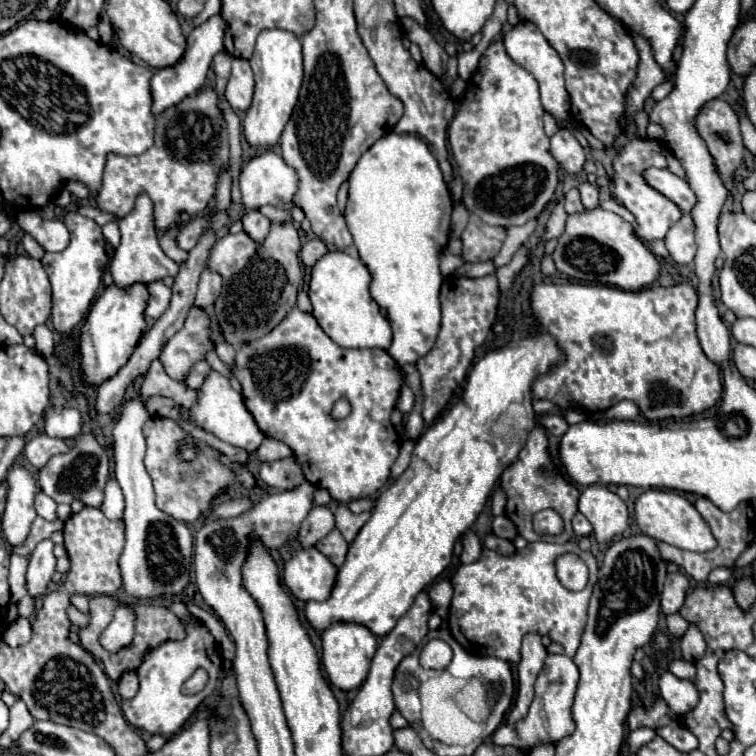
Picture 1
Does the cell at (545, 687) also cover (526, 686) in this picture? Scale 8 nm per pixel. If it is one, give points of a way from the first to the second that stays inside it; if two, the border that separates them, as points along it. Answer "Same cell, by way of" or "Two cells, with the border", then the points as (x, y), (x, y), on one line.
Two cells, with the border (504, 722), (509, 725), (516, 724), (516, 722), (523, 720), (528, 715), (530, 706), (535, 698), (535, 683), (544, 667), (547, 653)

